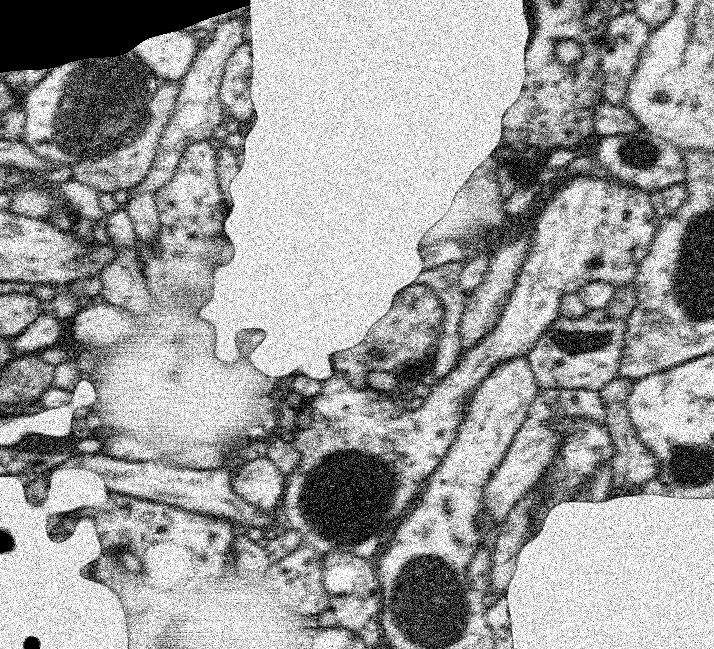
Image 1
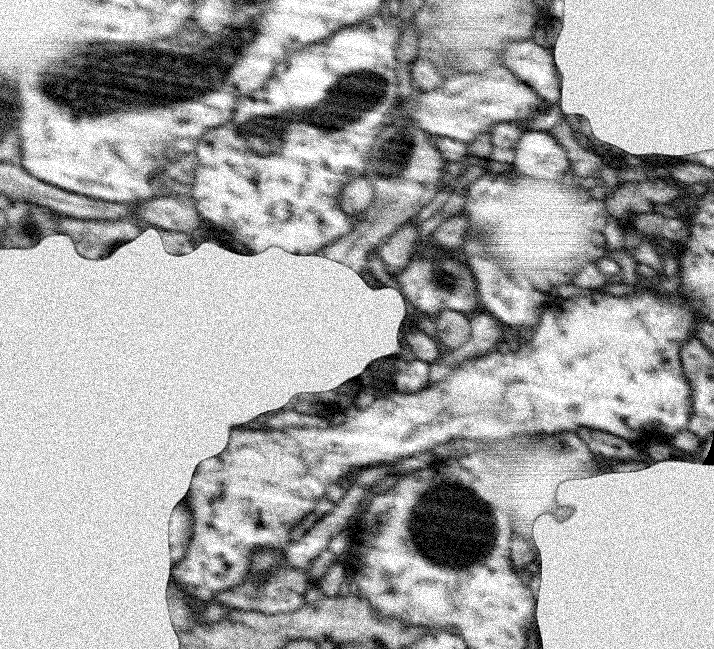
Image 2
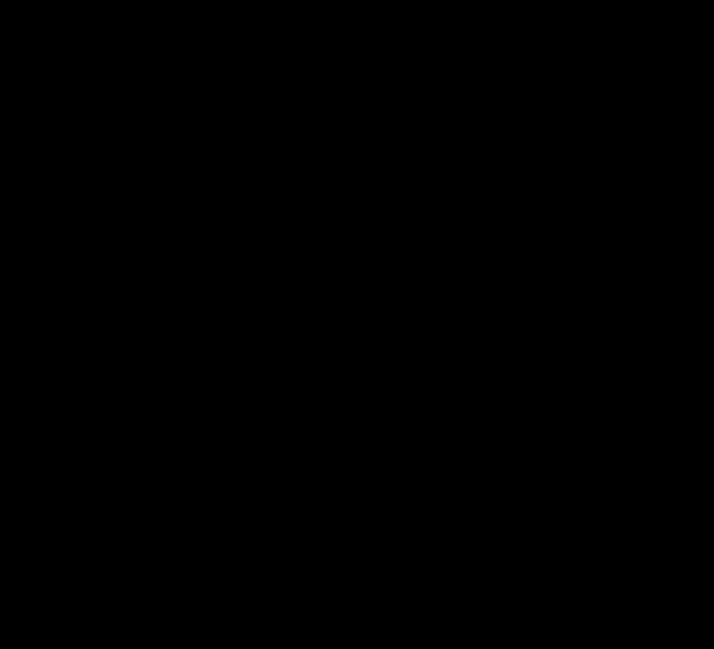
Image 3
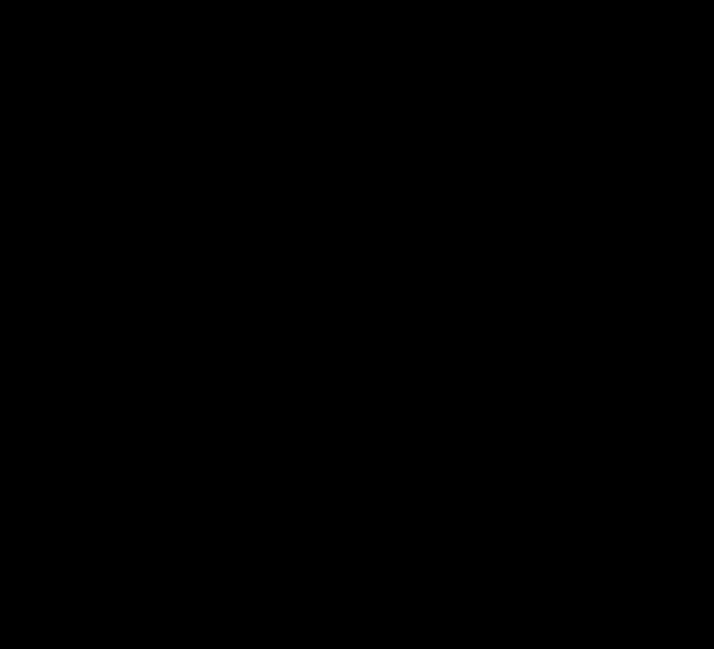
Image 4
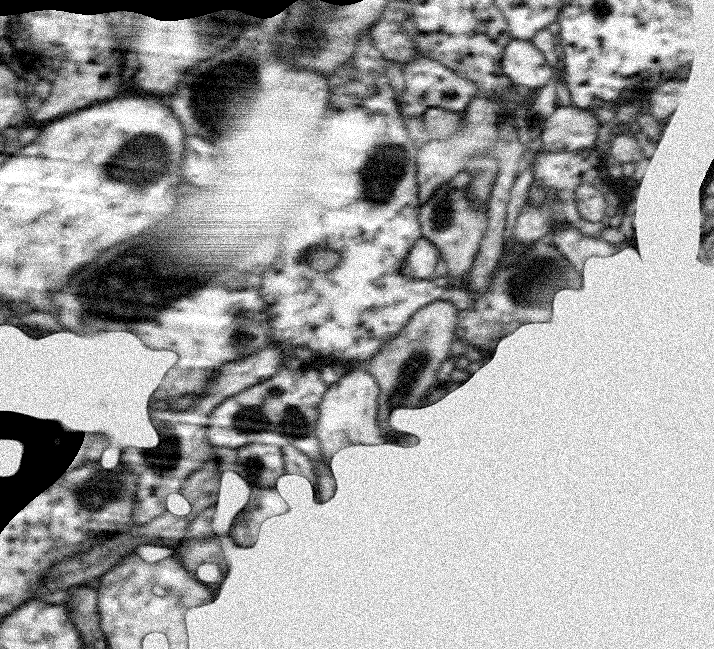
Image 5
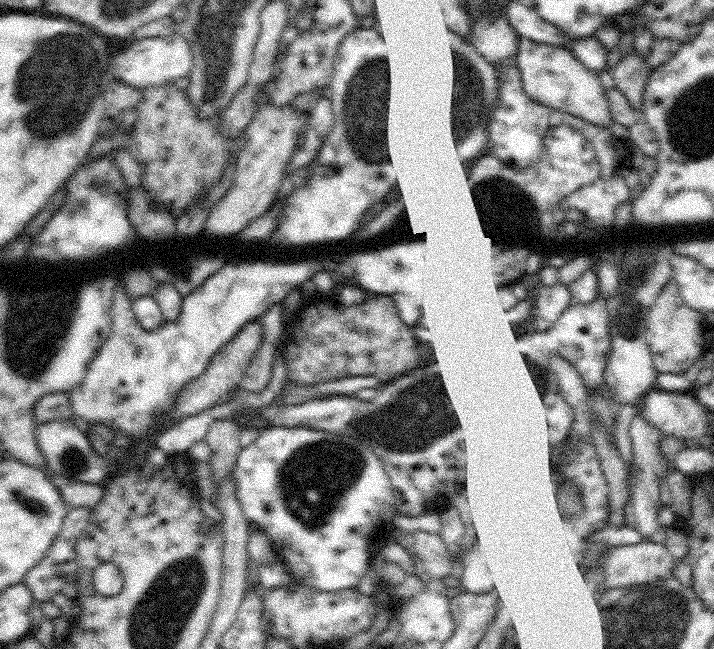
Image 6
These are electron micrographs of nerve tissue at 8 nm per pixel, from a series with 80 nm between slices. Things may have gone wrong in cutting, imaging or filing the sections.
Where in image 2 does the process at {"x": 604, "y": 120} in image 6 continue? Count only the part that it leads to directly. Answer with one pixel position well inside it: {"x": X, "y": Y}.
{"x": 538, "y": 156}

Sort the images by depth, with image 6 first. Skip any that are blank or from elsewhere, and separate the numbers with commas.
6, 1, 5, 2

